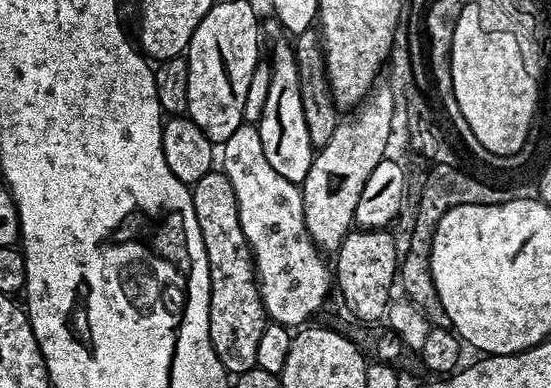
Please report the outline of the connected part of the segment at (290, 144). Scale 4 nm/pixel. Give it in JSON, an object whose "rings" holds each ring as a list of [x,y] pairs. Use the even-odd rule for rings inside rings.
{"rings":[[[288,40],[274,43],[271,68],[271,88],[267,90],[267,103],[263,103],[263,115],[259,122],[264,154],[271,167],[283,175],[283,179],[291,179],[291,183],[302,185],[307,179],[307,171],[311,171],[315,150],[311,135],[307,135],[307,122],[303,120],[303,99],[299,99],[299,71],[293,46]]]}

